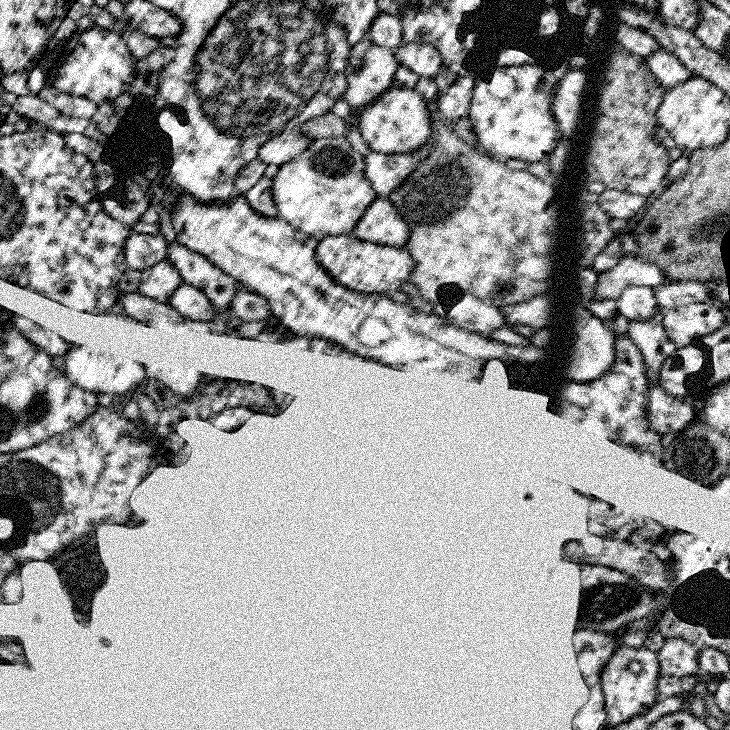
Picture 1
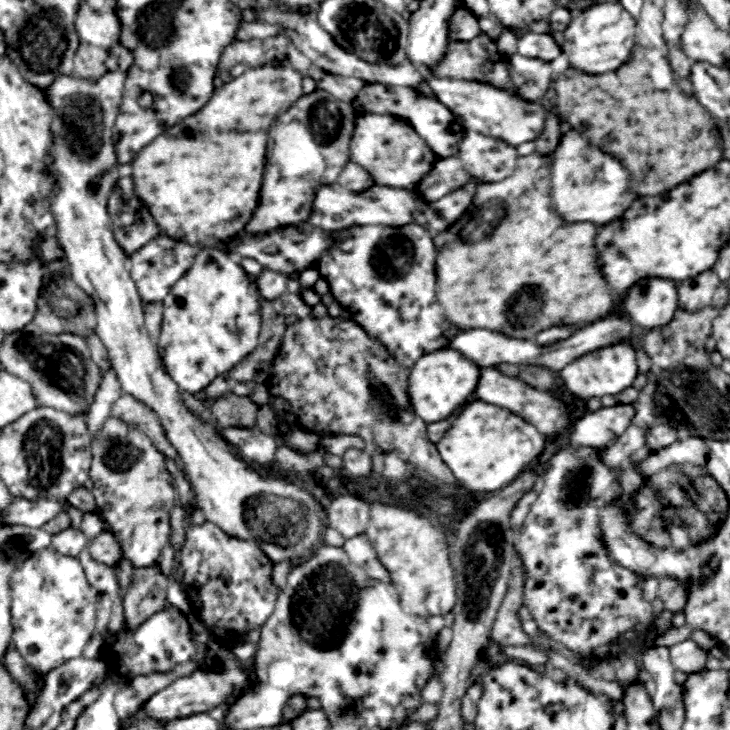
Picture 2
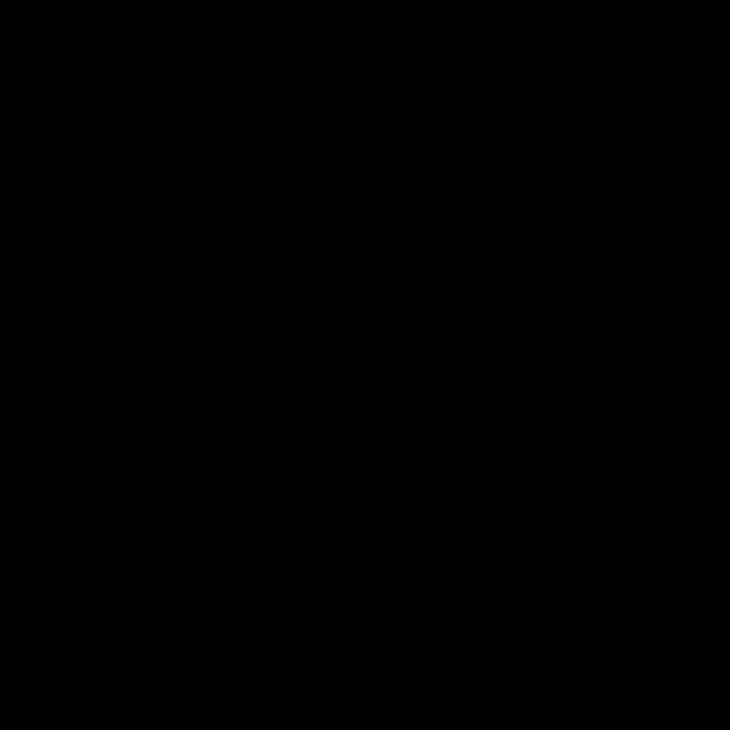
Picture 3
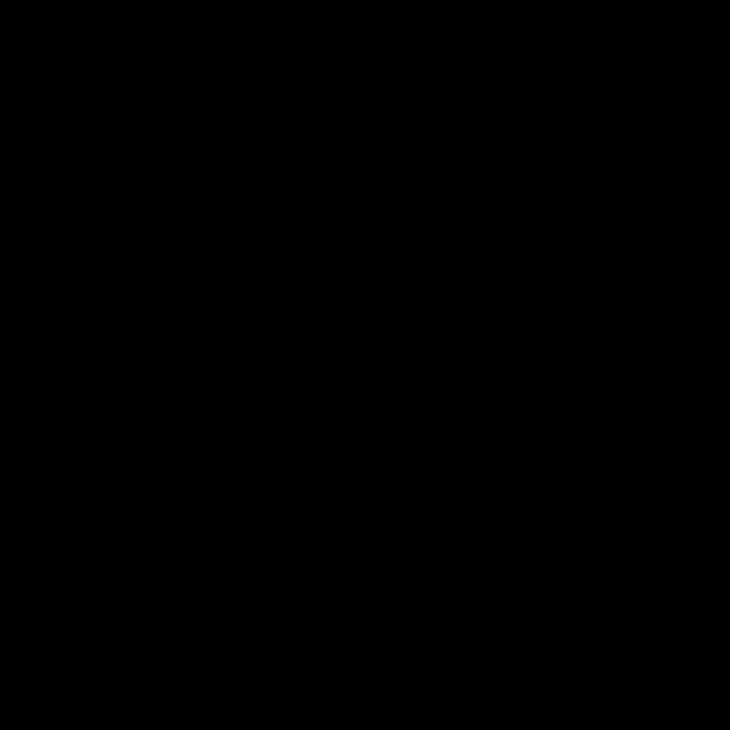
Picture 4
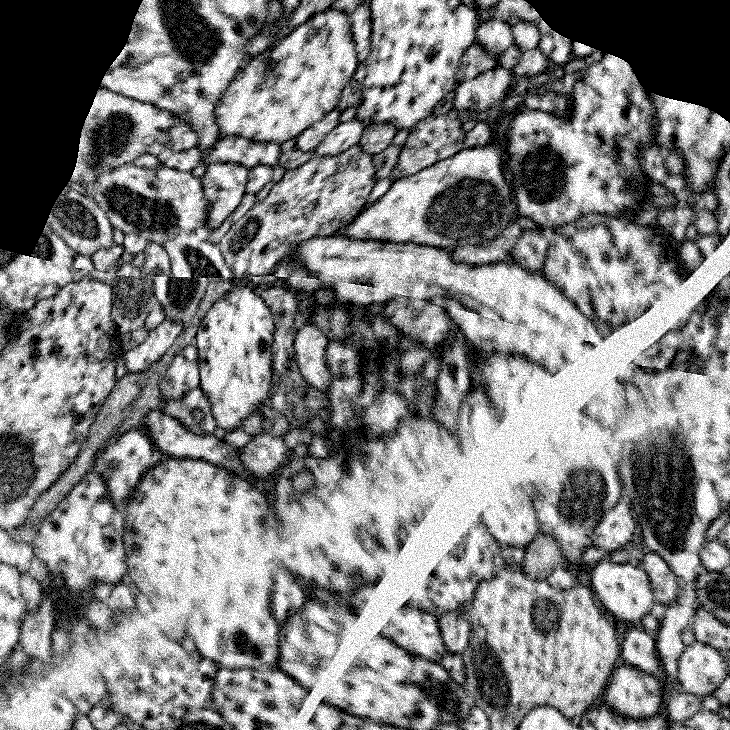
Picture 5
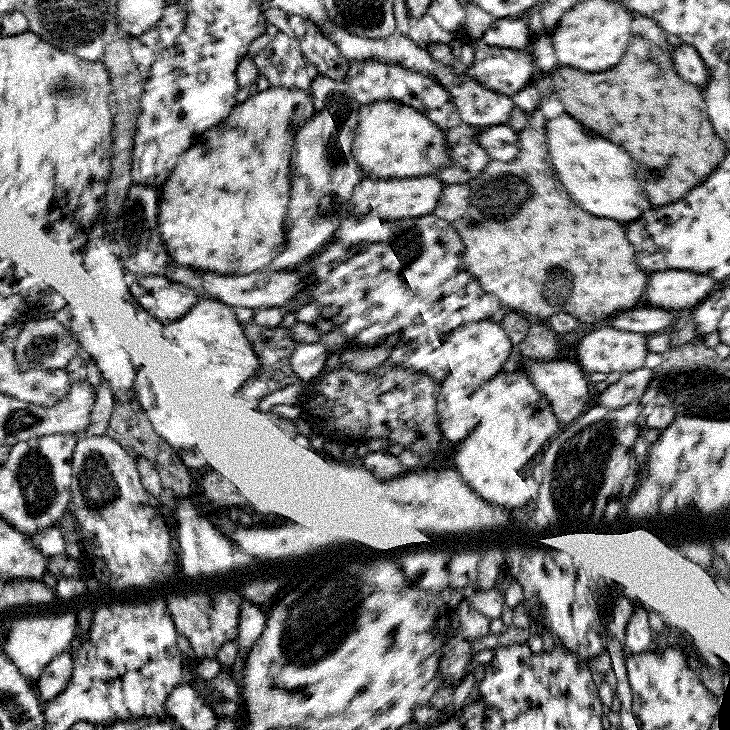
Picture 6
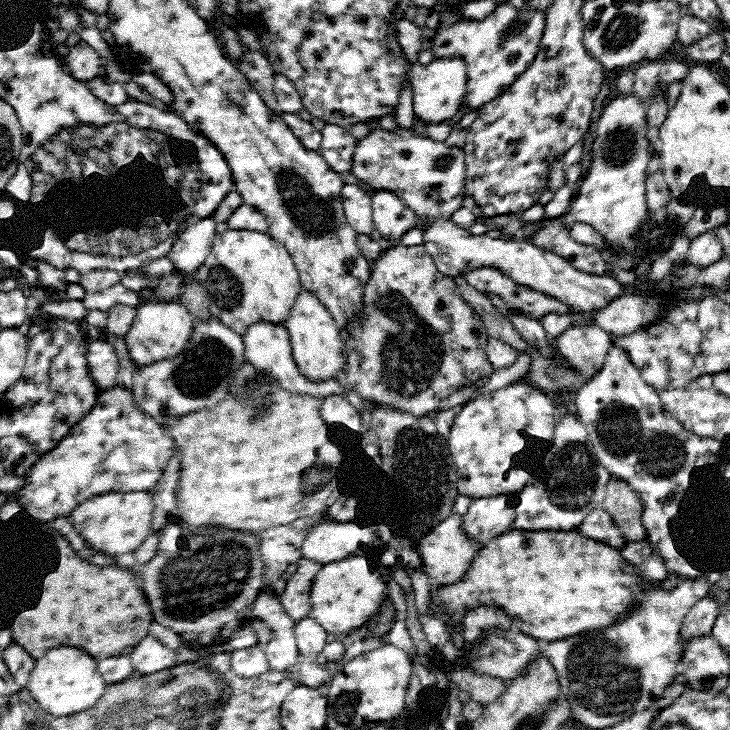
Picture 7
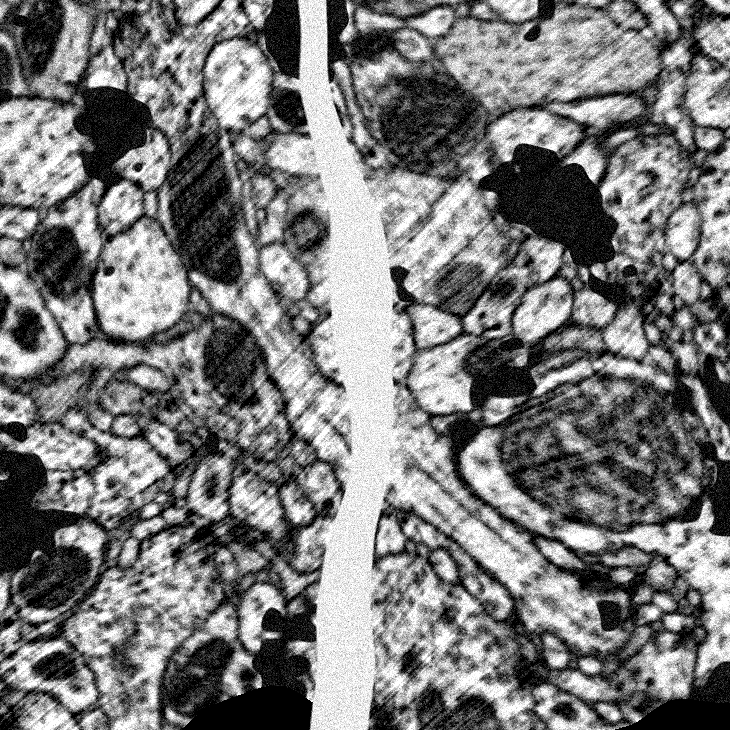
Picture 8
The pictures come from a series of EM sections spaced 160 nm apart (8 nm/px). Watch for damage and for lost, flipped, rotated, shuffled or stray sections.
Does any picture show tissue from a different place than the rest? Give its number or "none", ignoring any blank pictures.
none

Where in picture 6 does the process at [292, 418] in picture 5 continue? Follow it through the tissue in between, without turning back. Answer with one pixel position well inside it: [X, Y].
[273, 348]

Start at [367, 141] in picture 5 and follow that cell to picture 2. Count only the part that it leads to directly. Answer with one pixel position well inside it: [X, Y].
[145, 596]

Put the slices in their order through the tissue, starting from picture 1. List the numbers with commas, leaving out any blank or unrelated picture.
1, 8, 7, 2, 6, 5

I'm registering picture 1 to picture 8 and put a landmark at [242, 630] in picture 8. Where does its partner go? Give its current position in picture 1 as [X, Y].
[66, 391]

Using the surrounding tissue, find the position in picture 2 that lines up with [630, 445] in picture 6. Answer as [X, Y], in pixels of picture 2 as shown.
[641, 468]

